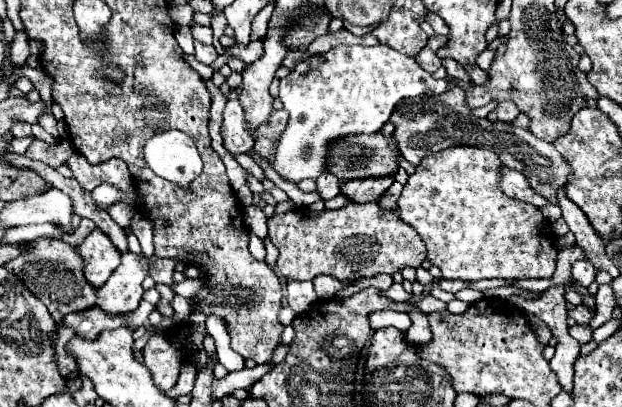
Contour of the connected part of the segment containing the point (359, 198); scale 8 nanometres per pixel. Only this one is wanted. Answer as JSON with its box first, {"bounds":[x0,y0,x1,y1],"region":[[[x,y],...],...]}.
{"bounds":[342,175,394,203],"region":[[[394,175],[368,177],[368,179],[350,179],[342,185],[342,193],[356,203],[376,201],[390,185],[394,183]]]}

